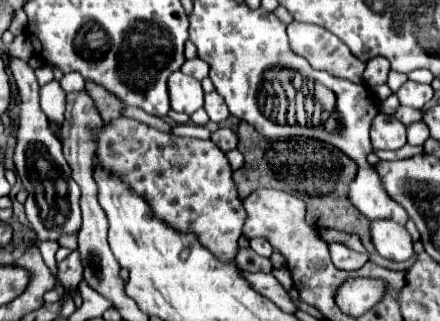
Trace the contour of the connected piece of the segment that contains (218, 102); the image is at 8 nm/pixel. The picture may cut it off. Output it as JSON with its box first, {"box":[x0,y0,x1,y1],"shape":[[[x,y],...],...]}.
{"box":[205,92,229,124],"shape":[[[211,92],[211,94],[205,94],[205,110],[209,114],[209,118],[217,124],[225,122],[227,116],[229,116],[229,110],[227,110],[227,104],[225,100],[217,94],[217,92]]]}

